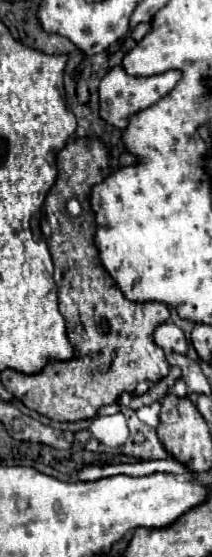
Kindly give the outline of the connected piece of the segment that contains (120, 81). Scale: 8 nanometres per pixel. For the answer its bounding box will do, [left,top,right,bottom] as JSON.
[99,66,179,128]

